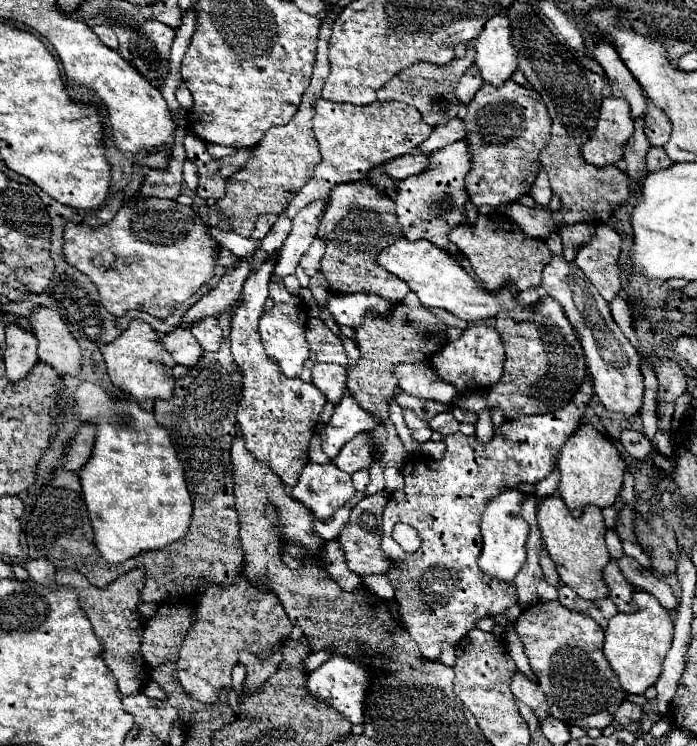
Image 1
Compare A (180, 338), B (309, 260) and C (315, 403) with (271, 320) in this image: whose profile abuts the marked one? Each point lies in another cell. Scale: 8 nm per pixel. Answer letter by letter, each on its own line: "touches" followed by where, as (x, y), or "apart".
A: apart
B: apart
C: touches (267, 354)

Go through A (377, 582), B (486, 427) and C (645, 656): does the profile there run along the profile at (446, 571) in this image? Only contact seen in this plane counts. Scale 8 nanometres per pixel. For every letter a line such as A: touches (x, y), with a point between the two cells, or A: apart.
A: touches (391, 585)
B: touches (484, 443)
C: apart

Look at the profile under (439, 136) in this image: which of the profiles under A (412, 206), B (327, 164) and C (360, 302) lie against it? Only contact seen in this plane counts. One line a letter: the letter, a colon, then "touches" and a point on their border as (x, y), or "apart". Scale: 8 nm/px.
A: touches (446, 145)
B: touches (424, 139)
C: apart

